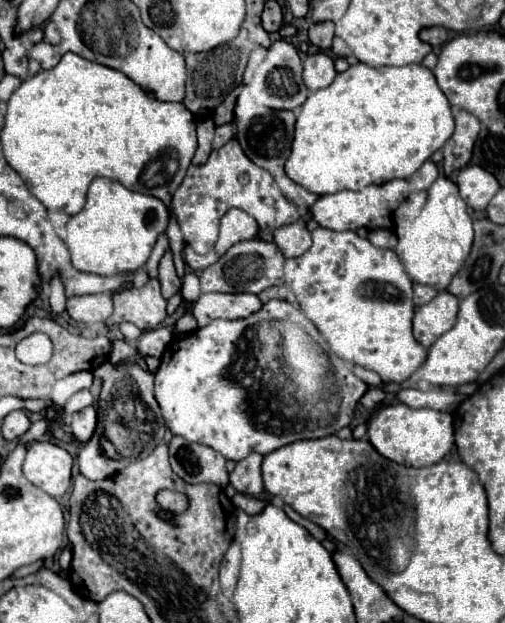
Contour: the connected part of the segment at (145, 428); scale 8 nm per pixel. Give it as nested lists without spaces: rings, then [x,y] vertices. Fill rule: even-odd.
[[[105,361],[95,369],[95,375],[103,379],[99,395],[99,423],[93,437],[79,451],[79,471],[91,481],[107,479],[119,473],[129,463],[147,457],[165,435],[165,423],[159,405],[153,397],[153,373],[143,371],[139,365],[111,365]],[[113,427],[113,439],[107,429]]]

